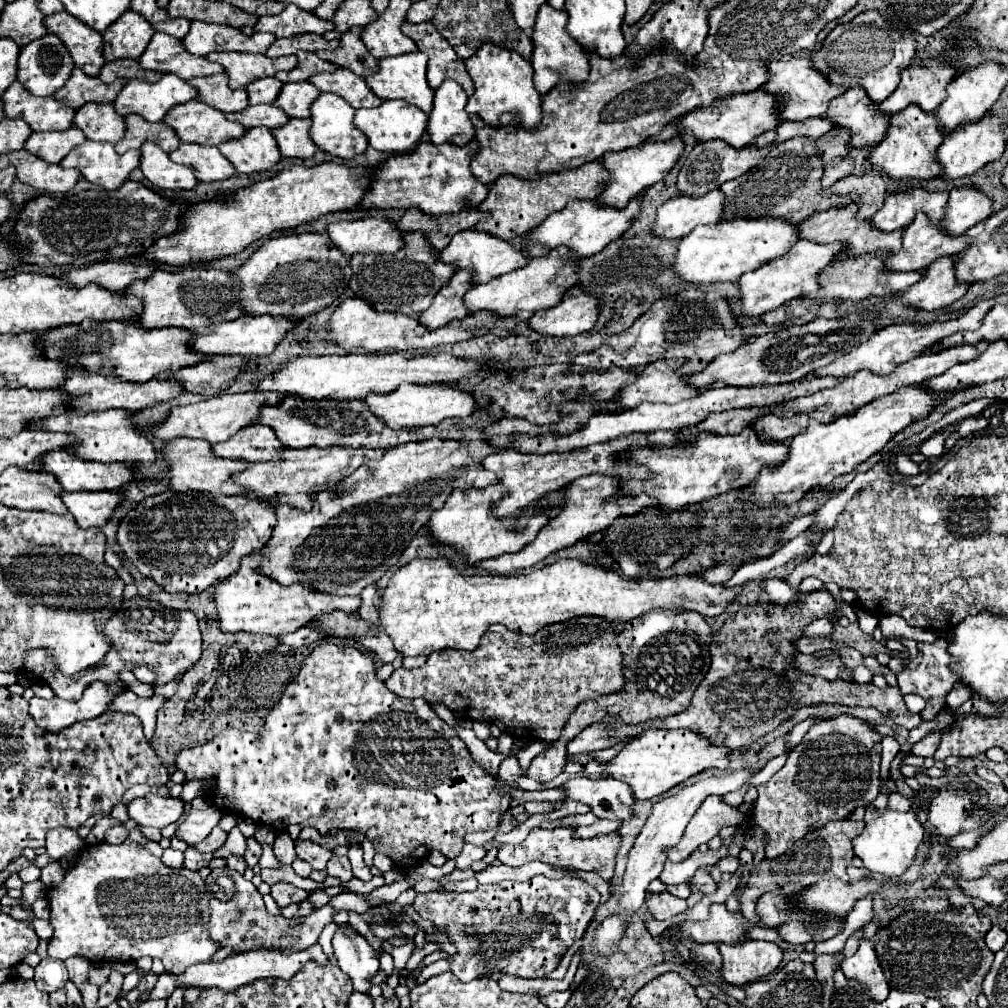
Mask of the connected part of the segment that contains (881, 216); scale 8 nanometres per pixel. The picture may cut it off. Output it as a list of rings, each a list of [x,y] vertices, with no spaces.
[[[921,188],[899,192],[899,194],[889,194],[885,198],[885,204],[873,214],[869,224],[881,232],[895,232],[895,230],[909,226],[917,212],[927,214],[927,218],[933,224],[941,220],[947,198],[949,198],[947,192],[929,194]]]

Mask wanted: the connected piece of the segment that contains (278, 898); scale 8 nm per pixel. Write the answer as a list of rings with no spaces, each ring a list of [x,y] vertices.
[[[277,882],[277,884],[271,886],[271,896],[273,896],[273,900],[277,902],[279,908],[285,908],[293,902],[297,902],[297,904],[303,902],[309,896],[309,892],[297,888],[293,884],[287,884],[287,882]]]

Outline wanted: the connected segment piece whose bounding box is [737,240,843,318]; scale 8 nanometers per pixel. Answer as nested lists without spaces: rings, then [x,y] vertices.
[[[799,240],[795,248],[791,248],[787,254],[767,262],[763,268],[757,268],[753,272],[743,274],[737,280],[737,288],[739,288],[739,314],[741,316],[761,316],[769,310],[777,310],[781,304],[785,304],[787,300],[797,298],[799,294],[807,294],[807,292],[815,292],[817,286],[817,274],[833,262],[835,254],[841,250],[843,246],[839,242],[833,244],[815,244],[809,240]]]

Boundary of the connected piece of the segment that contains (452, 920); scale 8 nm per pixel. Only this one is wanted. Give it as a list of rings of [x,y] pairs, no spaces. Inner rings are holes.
[[[535,876],[529,882],[499,882],[499,884],[487,884],[479,886],[473,892],[427,892],[427,894],[417,894],[413,908],[421,918],[427,918],[435,922],[435,926],[445,926],[447,928],[447,938],[449,942],[457,948],[457,954],[449,956],[449,966],[451,972],[461,980],[469,982],[479,976],[491,976],[491,974],[511,974],[519,978],[539,978],[547,976],[553,972],[563,954],[567,952],[569,946],[573,946],[581,936],[587,924],[593,918],[595,908],[599,906],[601,894],[595,890],[595,886],[587,884],[581,878],[545,878],[545,876]],[[463,926],[473,926],[477,934],[469,936],[463,932]]]

